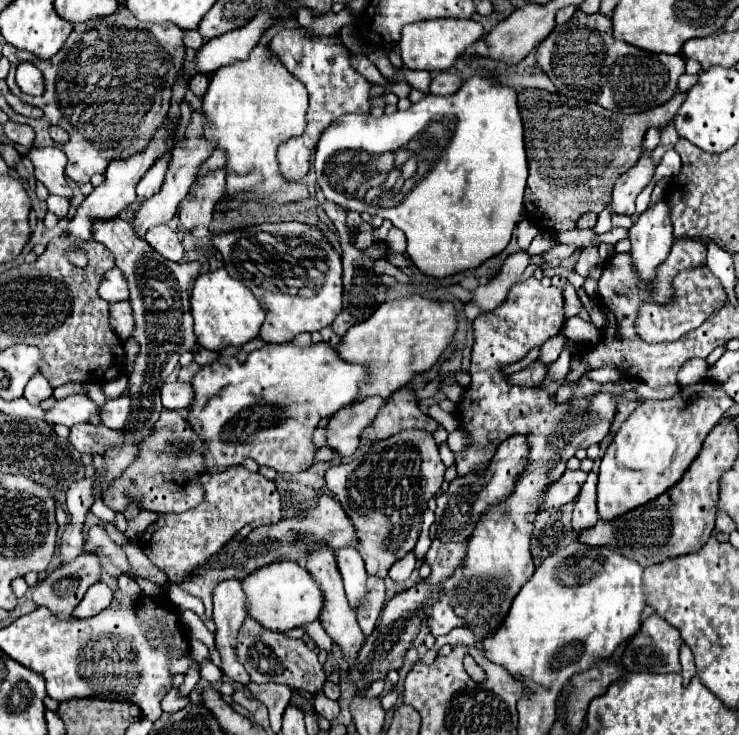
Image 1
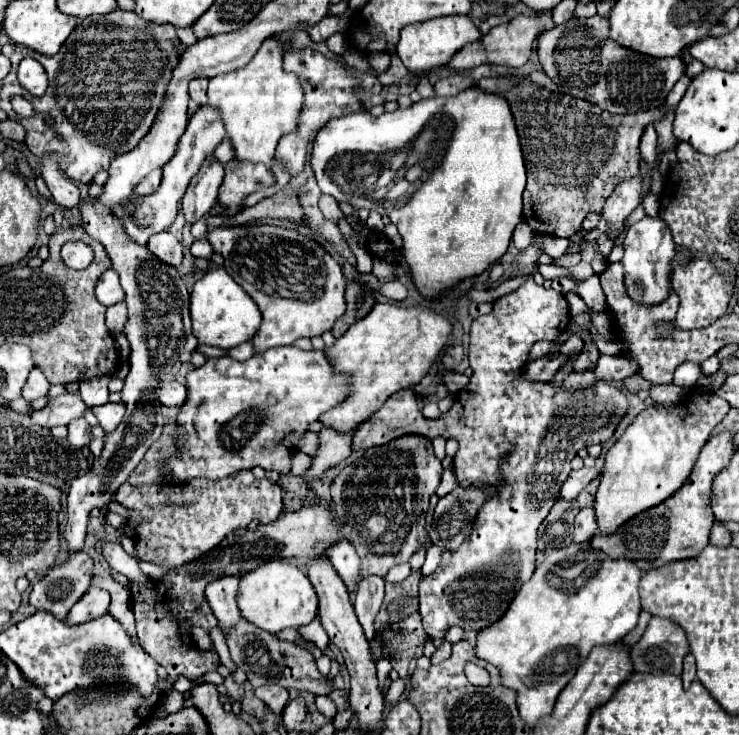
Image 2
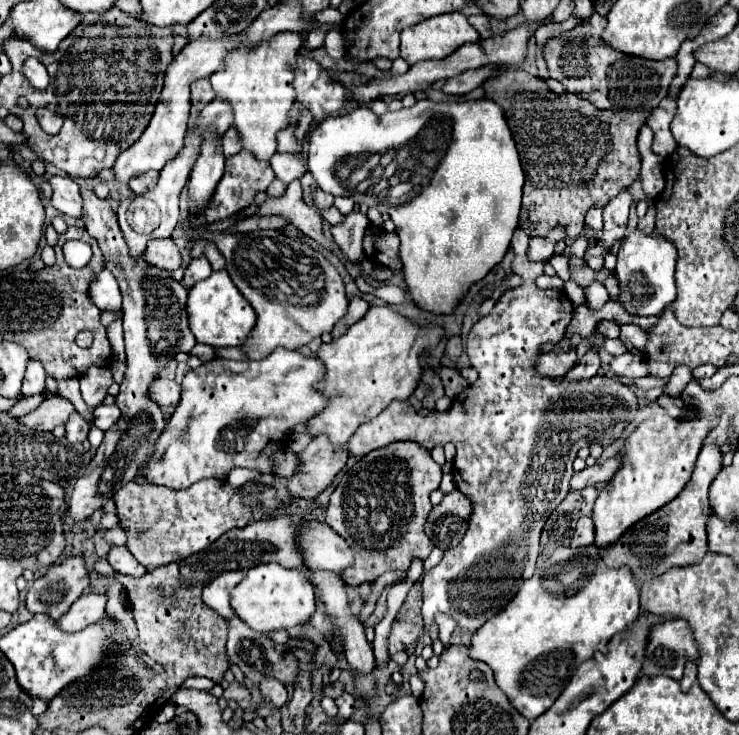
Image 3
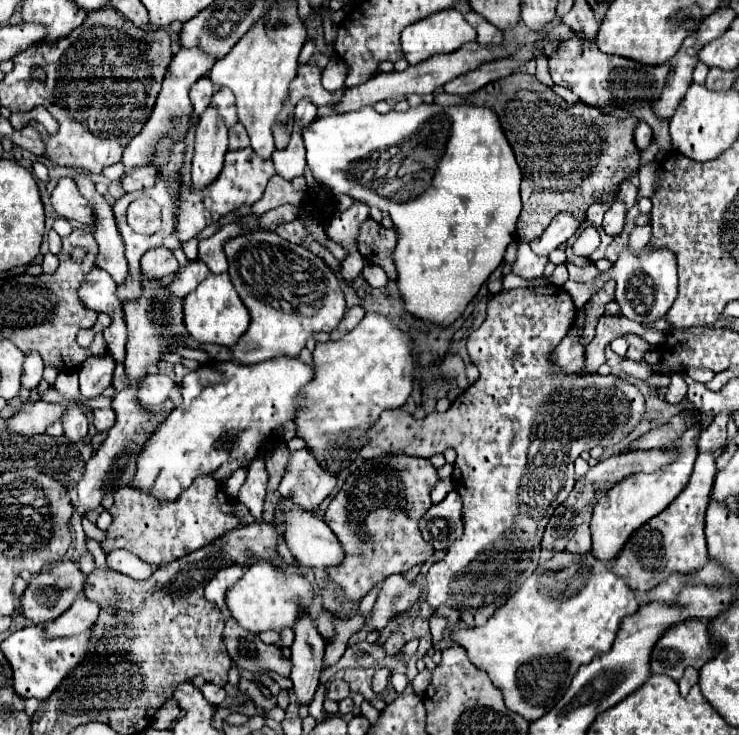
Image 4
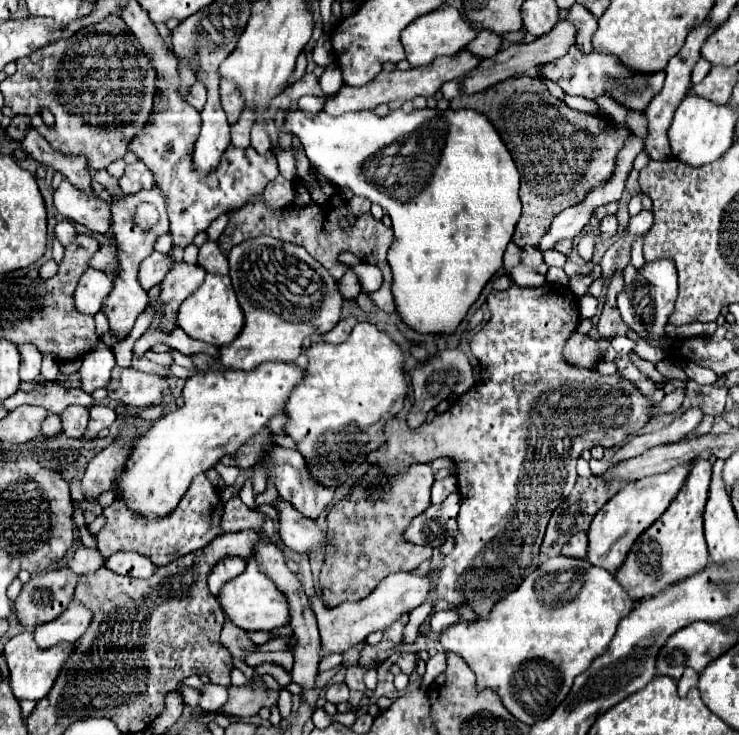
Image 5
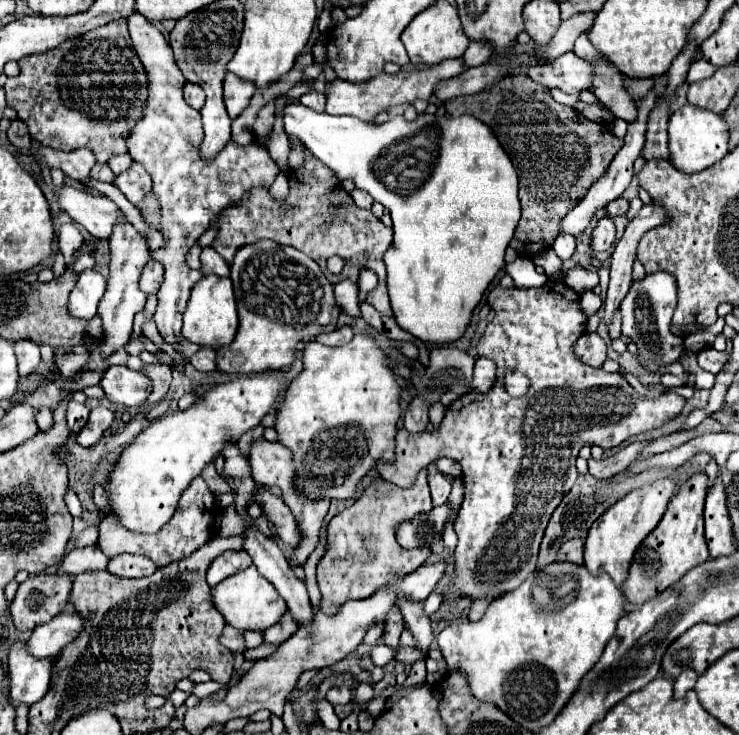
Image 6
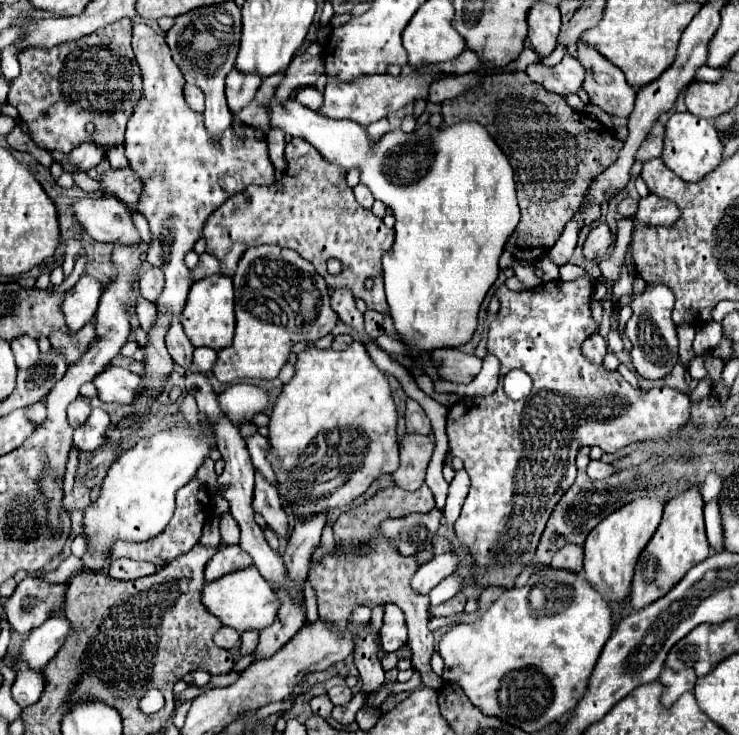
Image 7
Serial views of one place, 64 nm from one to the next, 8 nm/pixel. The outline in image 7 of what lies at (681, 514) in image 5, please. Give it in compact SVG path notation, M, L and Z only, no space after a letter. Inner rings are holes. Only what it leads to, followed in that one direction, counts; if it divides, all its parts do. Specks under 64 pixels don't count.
M698 488L686 490L682 496L672 498L664 506L662 522L640 554L634 582L632 582L632 594L630 594L630 606L638 612L640 608L656 602L660 596L666 596L682 578L684 574L704 562L710 556L710 546L704 532L704 514L702 514L704 502Z

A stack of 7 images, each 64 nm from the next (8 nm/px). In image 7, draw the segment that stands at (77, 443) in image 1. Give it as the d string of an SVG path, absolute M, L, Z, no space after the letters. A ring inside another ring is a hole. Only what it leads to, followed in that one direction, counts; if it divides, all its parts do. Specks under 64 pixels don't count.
M76 398L70 406L68 406L68 420L70 420L70 426L72 428L78 428L86 422L86 418L90 416L92 408L90 408L90 402L86 398Z

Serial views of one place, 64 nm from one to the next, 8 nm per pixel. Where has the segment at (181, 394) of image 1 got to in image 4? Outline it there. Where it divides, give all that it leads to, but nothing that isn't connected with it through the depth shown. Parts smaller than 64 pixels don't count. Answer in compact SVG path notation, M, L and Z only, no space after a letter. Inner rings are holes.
M148 374L148 376L144 376L144 380L140 380L136 400L140 400L140 404L144 404L144 408L156 408L170 398L170 392L174 388L176 388L176 384L168 376Z

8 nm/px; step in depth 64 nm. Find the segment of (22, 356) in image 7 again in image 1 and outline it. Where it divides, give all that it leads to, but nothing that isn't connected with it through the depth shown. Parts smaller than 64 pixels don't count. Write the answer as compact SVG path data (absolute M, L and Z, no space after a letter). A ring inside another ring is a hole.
M36 372L36 376L32 376L32 380L24 388L24 398L30 404L38 406L42 400L46 400L50 396L52 396L52 386L48 384L48 380L40 372Z

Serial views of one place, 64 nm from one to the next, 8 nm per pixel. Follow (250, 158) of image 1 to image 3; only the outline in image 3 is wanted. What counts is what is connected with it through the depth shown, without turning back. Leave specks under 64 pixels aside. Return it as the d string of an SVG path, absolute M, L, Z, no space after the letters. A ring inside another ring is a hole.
M280 32L264 44L256 44L252 52L232 52L228 64L210 76L216 96L228 98L234 108L234 126L242 134L244 150L250 150L258 160L270 160L276 152L276 132L288 126L288 112L296 102L292 88L294 62L302 46L300 32Z

